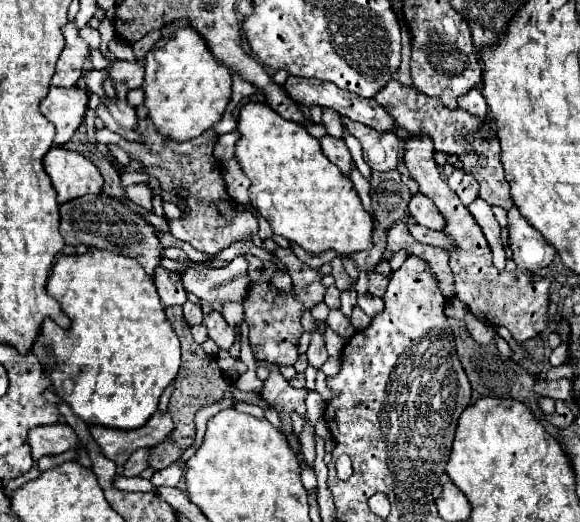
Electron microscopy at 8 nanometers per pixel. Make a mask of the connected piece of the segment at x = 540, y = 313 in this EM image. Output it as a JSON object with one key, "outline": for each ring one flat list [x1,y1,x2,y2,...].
{"outline":[[411,134,403,146,403,162,411,174,411,178,417,180,417,184,421,186,421,194,429,196,435,206,439,208,439,212,445,216,447,220,447,228,445,234,449,234,451,238,455,238,457,246,455,250,451,250,451,272,455,276,455,296,465,302,471,310,471,314,485,322,485,324,503,324,509,328,511,336,515,342,525,342,537,334,541,334,547,324,549,324,549,316,547,316,547,306,549,306,549,280,543,276,535,276,531,272,505,272,505,270,497,270,491,262,491,248,479,228,479,224,475,222,475,218,471,216,471,212,461,204,459,196,447,186,447,182,441,178,441,172,437,168,437,162,433,158,433,140,423,134,423,136,415,136]]}

